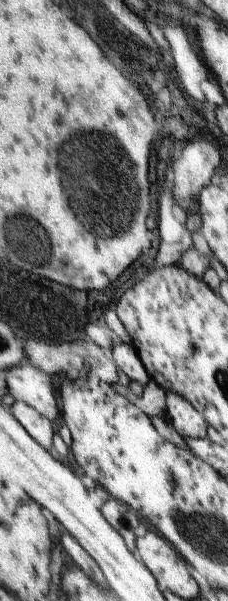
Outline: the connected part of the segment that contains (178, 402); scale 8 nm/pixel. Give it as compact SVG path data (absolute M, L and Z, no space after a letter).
M167 391L166 398L166 419L172 423L176 431L183 438L201 439L208 438L206 435L207 421L204 421L201 412L181 395Z

